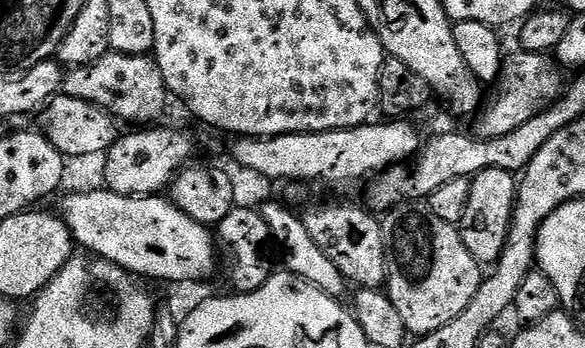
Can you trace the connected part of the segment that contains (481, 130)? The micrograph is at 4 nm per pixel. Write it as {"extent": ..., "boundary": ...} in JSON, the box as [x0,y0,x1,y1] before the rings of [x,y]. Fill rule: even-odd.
{"extent":[476,50,567,138],"boundary":[[[521,50],[504,59],[501,63],[501,76],[495,83],[493,95],[488,95],[487,101],[482,105],[476,115],[476,137],[479,138],[502,138],[515,128],[523,128],[527,120],[535,120],[539,112],[543,112],[549,106],[557,103],[557,99],[564,95],[567,89],[566,71],[552,53],[536,54]]]}

